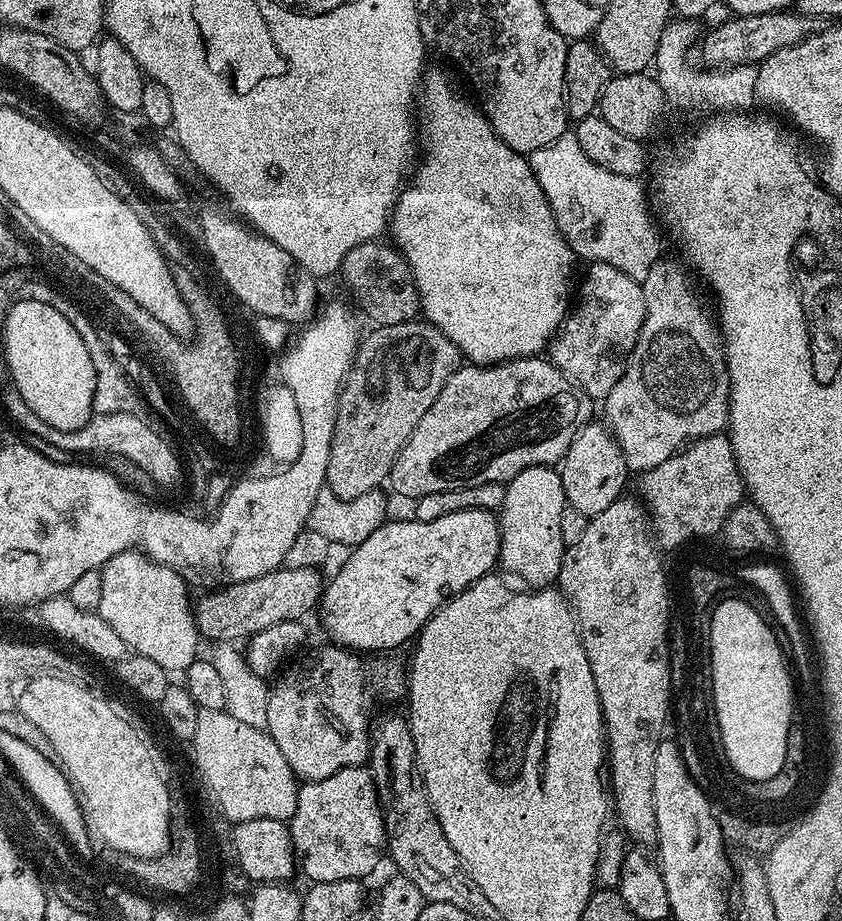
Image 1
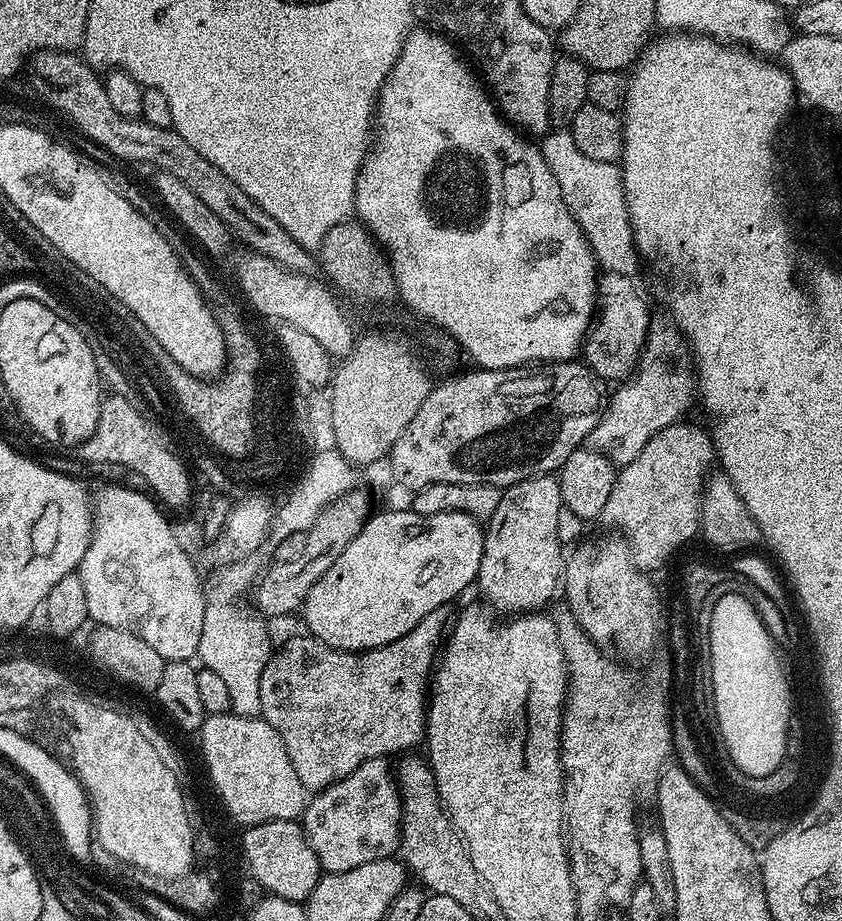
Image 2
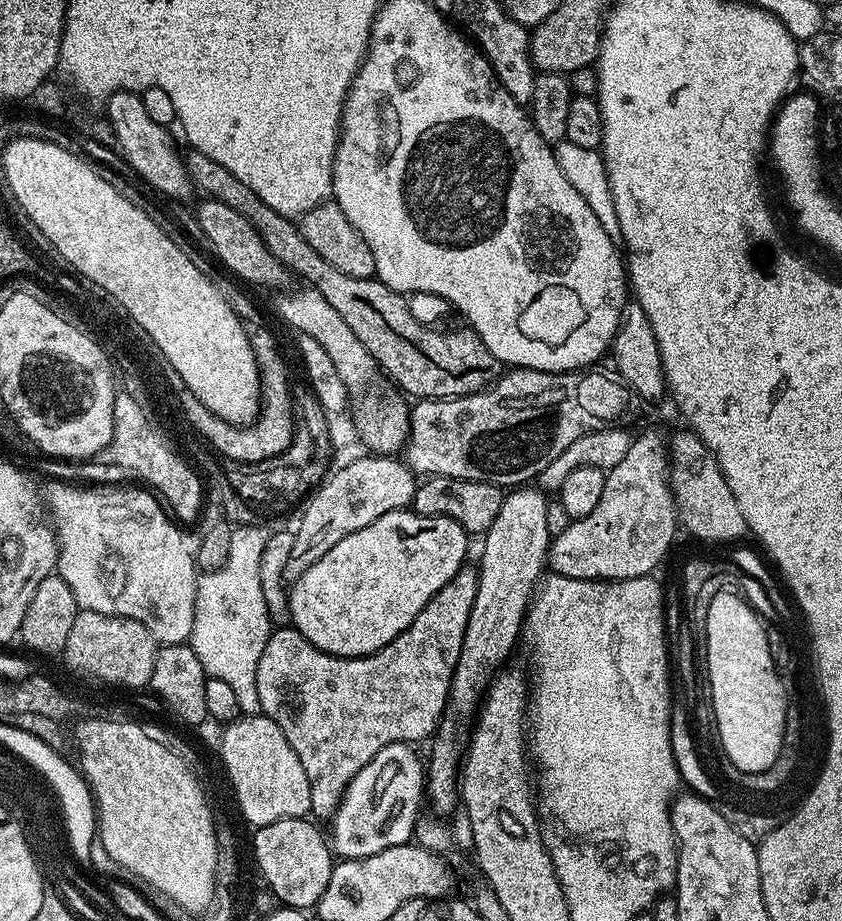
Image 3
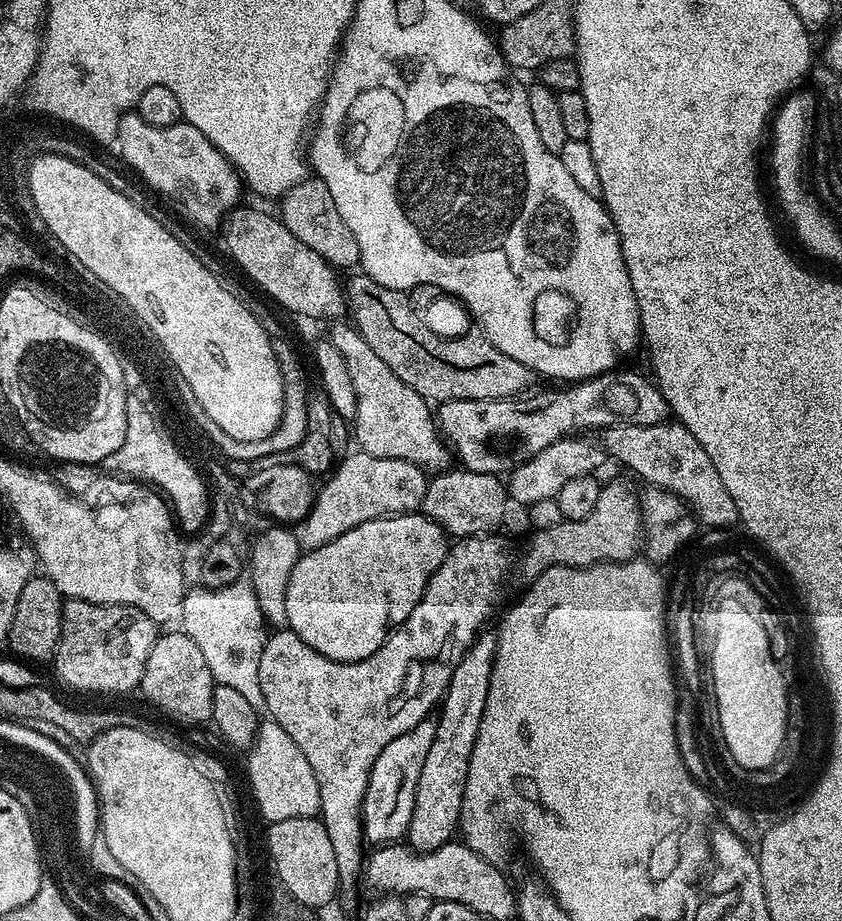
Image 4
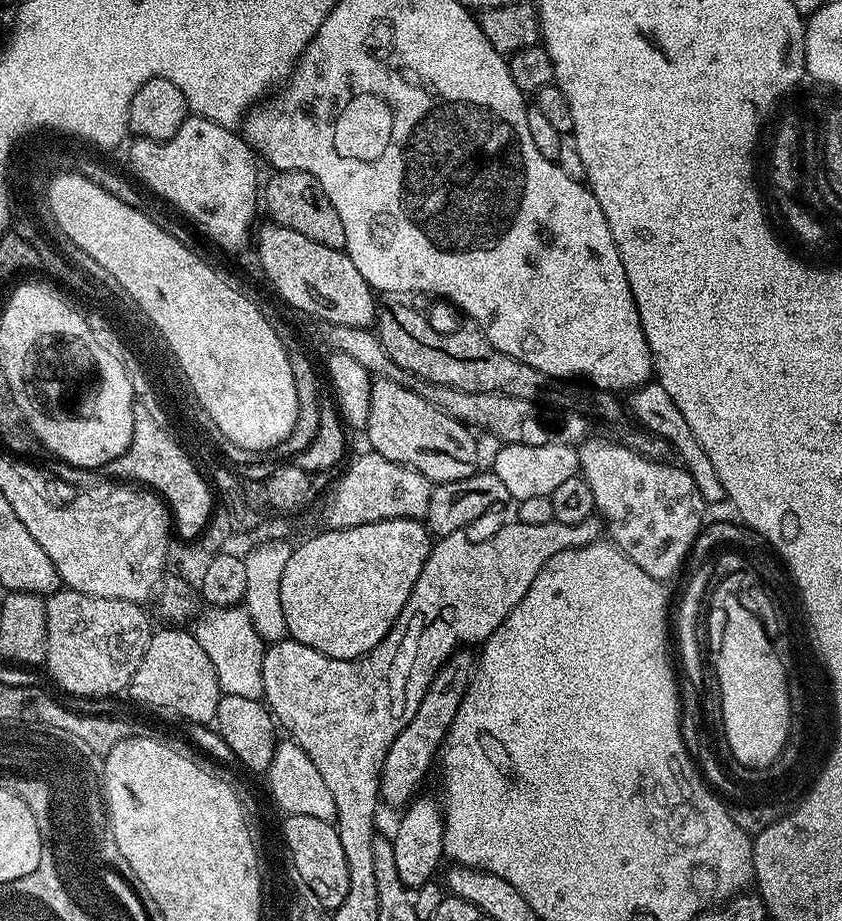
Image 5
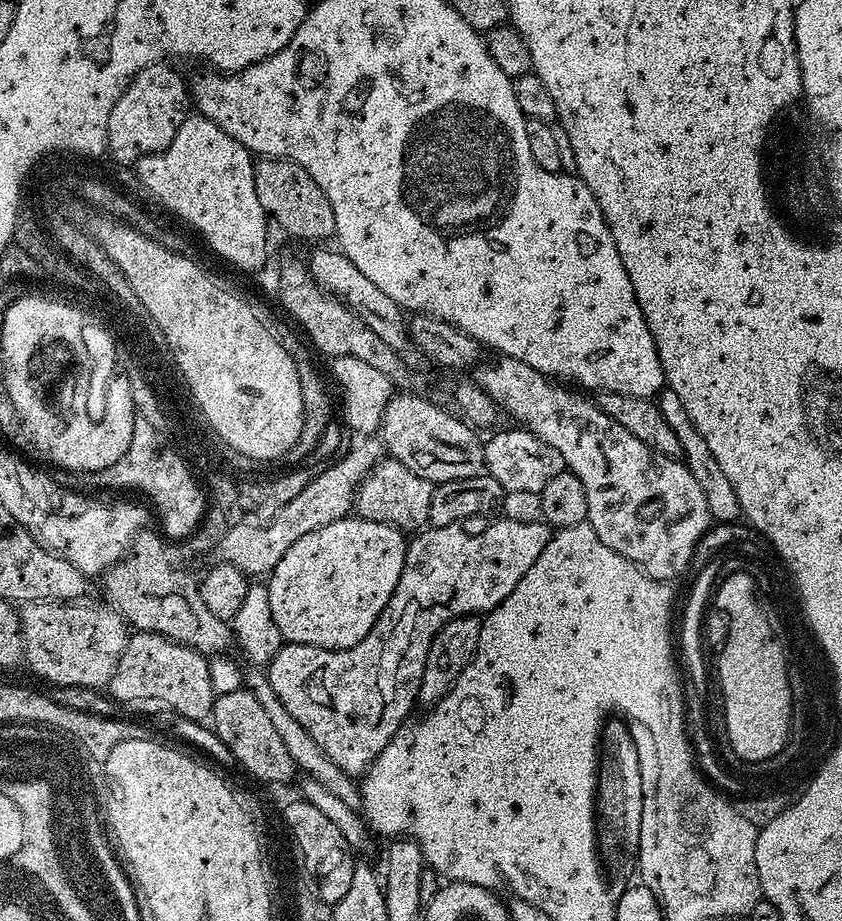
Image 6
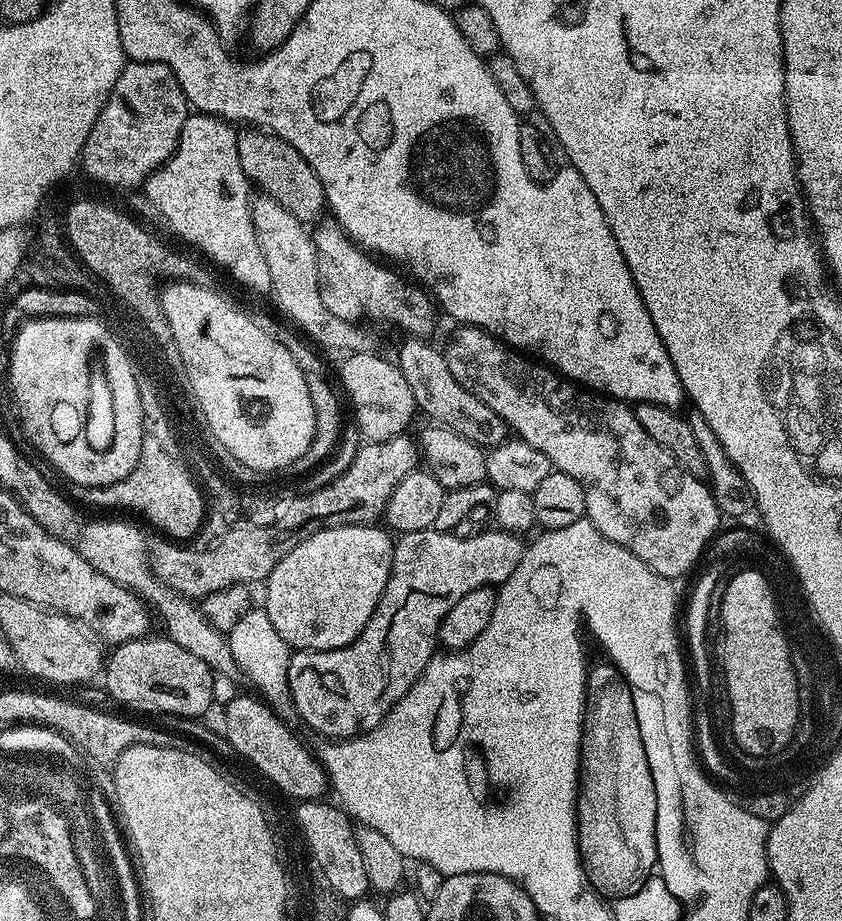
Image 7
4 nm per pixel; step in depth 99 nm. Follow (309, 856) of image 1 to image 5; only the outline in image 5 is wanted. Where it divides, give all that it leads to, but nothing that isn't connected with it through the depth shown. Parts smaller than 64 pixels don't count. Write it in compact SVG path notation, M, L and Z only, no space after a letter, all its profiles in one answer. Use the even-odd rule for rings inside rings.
M467 647L456 649L450 659L437 670L435 678L425 687L424 696L414 710L414 718L410 718L398 738L394 738L384 759L384 768L380 771L380 800L383 803L407 805L417 795L416 787L427 774L428 767L431 764L433 767L444 743L444 736L454 722L454 714L468 689L468 683L472 680L474 656L468 652L471 651Z

